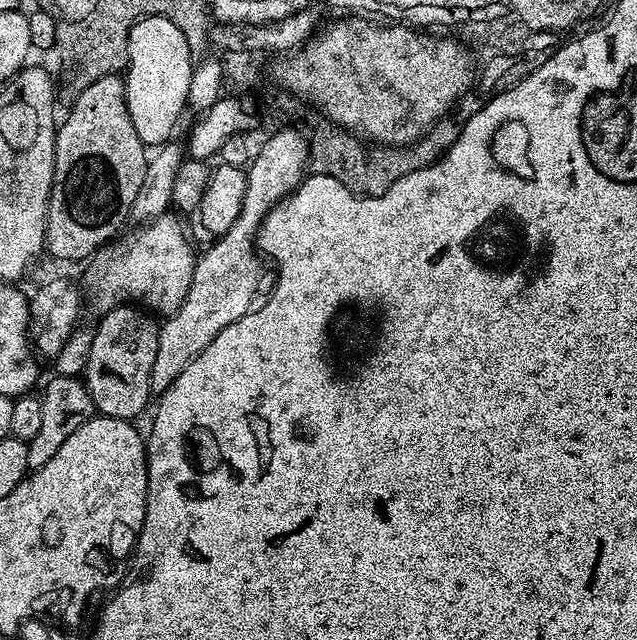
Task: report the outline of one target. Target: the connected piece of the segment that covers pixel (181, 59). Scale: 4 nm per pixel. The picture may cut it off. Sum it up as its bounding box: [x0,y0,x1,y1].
[127,16,193,148]

